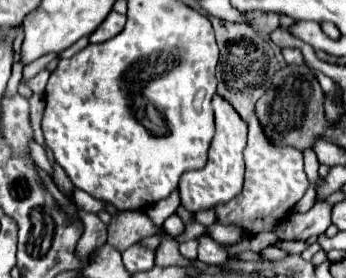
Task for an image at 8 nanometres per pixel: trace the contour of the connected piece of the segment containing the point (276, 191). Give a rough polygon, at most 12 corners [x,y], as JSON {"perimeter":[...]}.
{"perimeter":[[248,120],[244,188],[216,222],[272,232],[308,188],[302,152]]}

